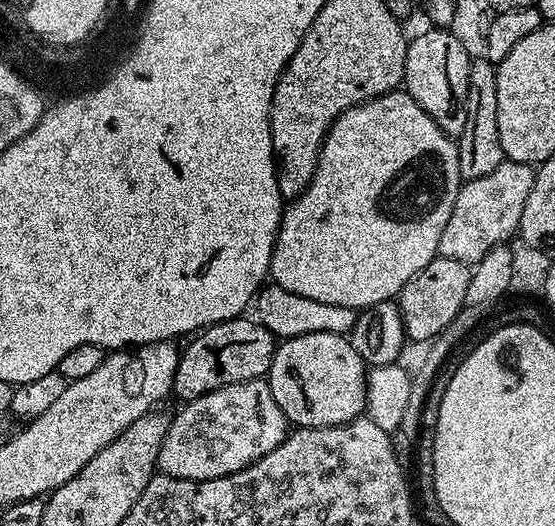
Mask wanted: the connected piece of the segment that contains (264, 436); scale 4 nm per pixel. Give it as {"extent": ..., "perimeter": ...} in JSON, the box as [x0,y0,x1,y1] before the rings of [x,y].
{"extent":[157,379,287,480],"perimeter":[[[264,379],[248,380],[242,384],[225,384],[219,390],[211,390],[199,398],[182,403],[180,407],[177,417],[174,415],[169,421],[169,429],[157,459],[158,469],[167,476],[210,480],[235,474],[251,466],[259,458],[271,454],[271,450],[282,444],[287,435],[287,421],[283,410],[279,410],[279,402],[275,402],[275,394],[271,394]]]}

